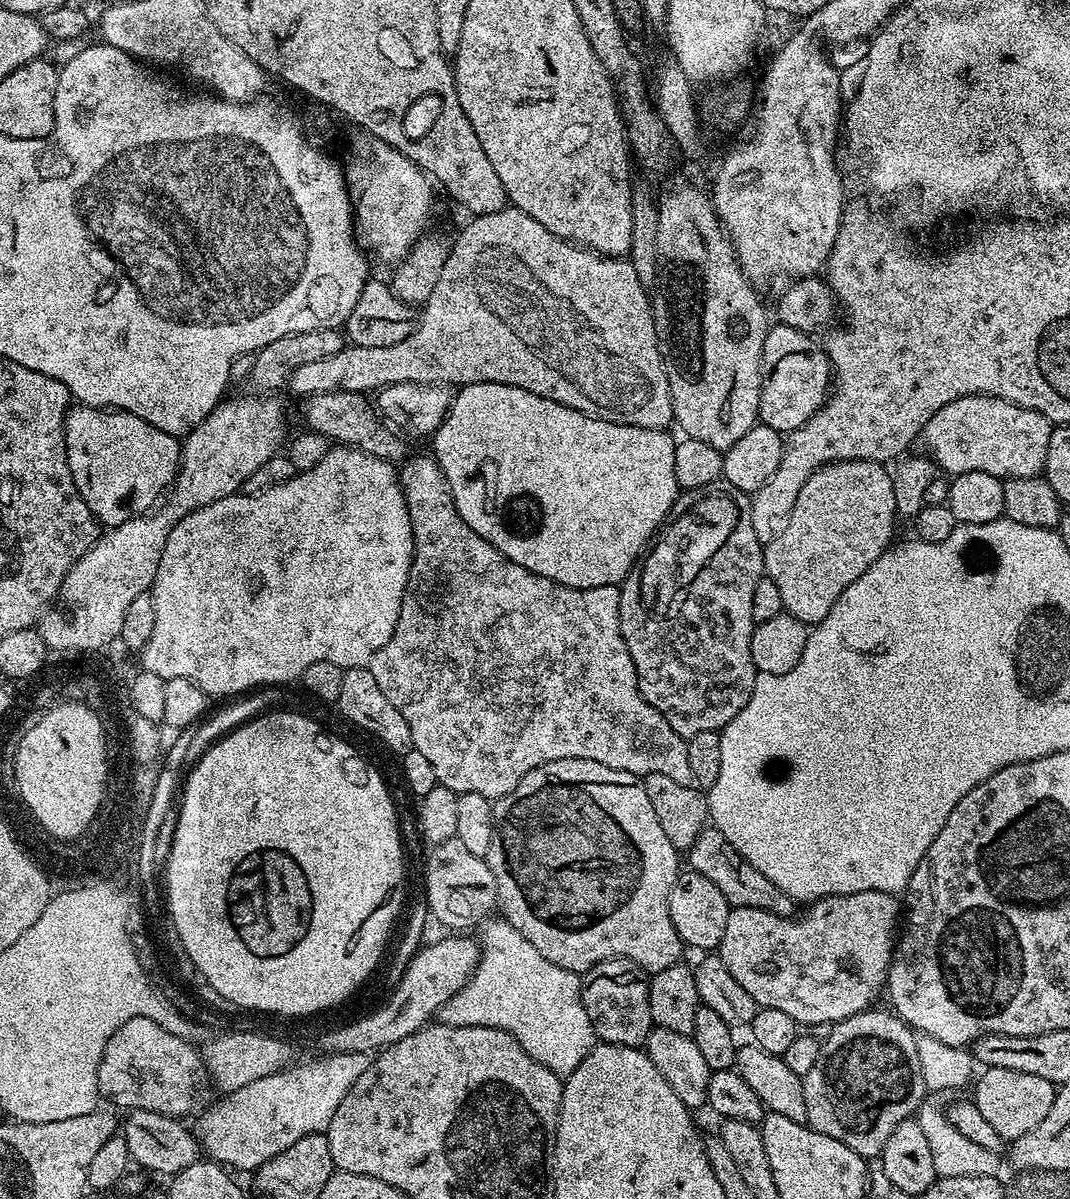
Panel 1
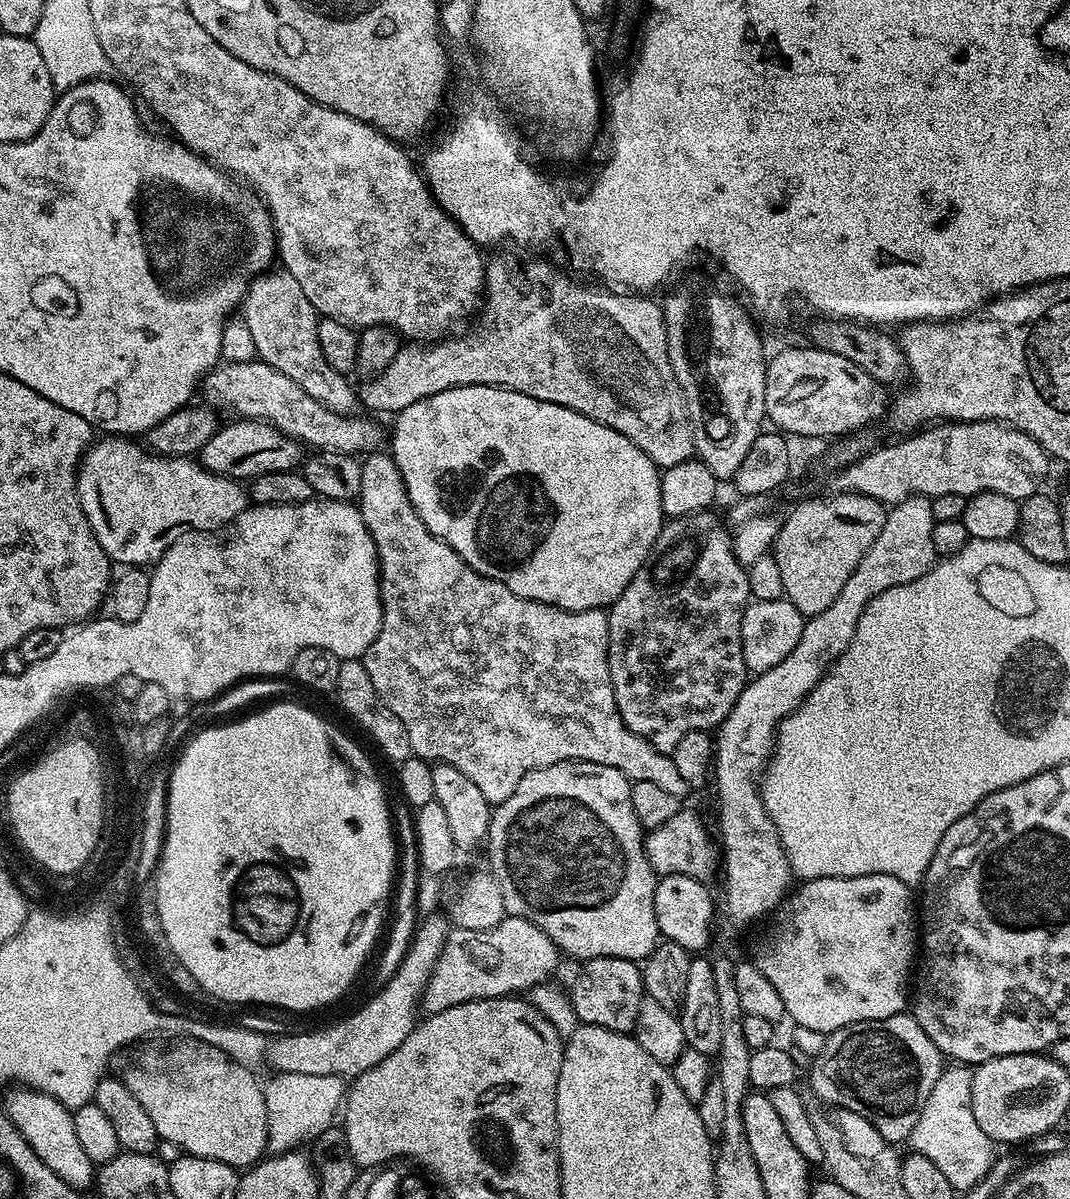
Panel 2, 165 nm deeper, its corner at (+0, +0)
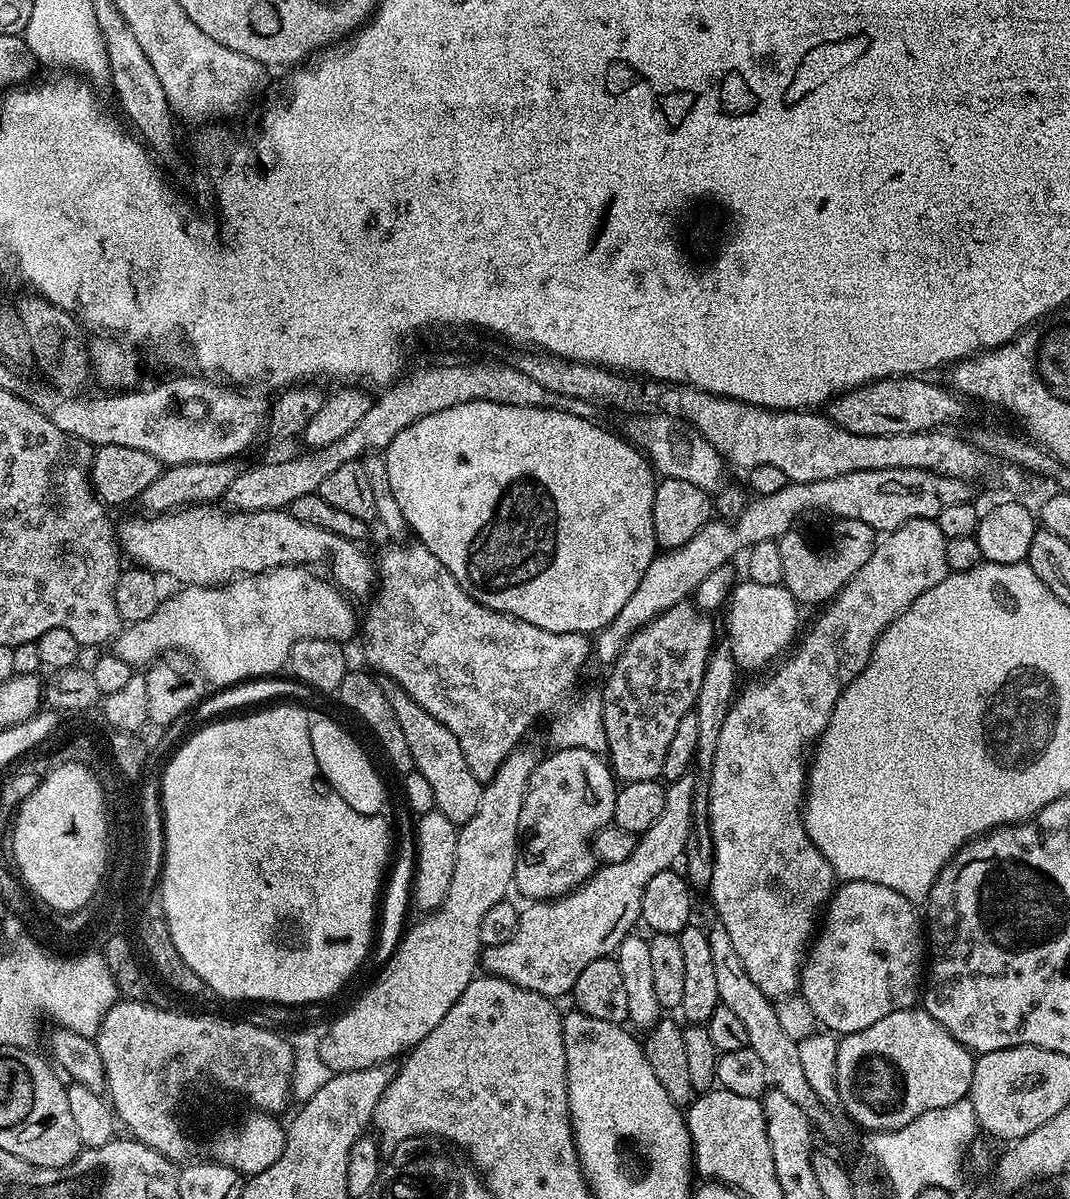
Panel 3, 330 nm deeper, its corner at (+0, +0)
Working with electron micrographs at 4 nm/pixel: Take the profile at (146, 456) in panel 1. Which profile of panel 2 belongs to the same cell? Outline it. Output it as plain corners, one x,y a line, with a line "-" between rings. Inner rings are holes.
109,435
107,438
100,438
95,441
85,452
83,460
80,461
80,471
76,474
76,489
78,490
78,498
82,510
86,514
86,518
90,522
90,526
94,530
94,534
98,538
98,542
102,546
102,550
106,550
108,559
120,566
152,566
157,560
162,558
162,554
166,554
166,550
170,550
170,546
174,546
185,535
187,528
193,528
196,534
212,534
208,532
216,532
219,528
231,525
237,518
244,513
244,509
249,507
250,496
246,491
245,485
238,480
231,480
225,476
214,474
210,470
206,470
195,459
187,456
158,456
155,452
149,450
143,443
137,442
132,438
122,436

